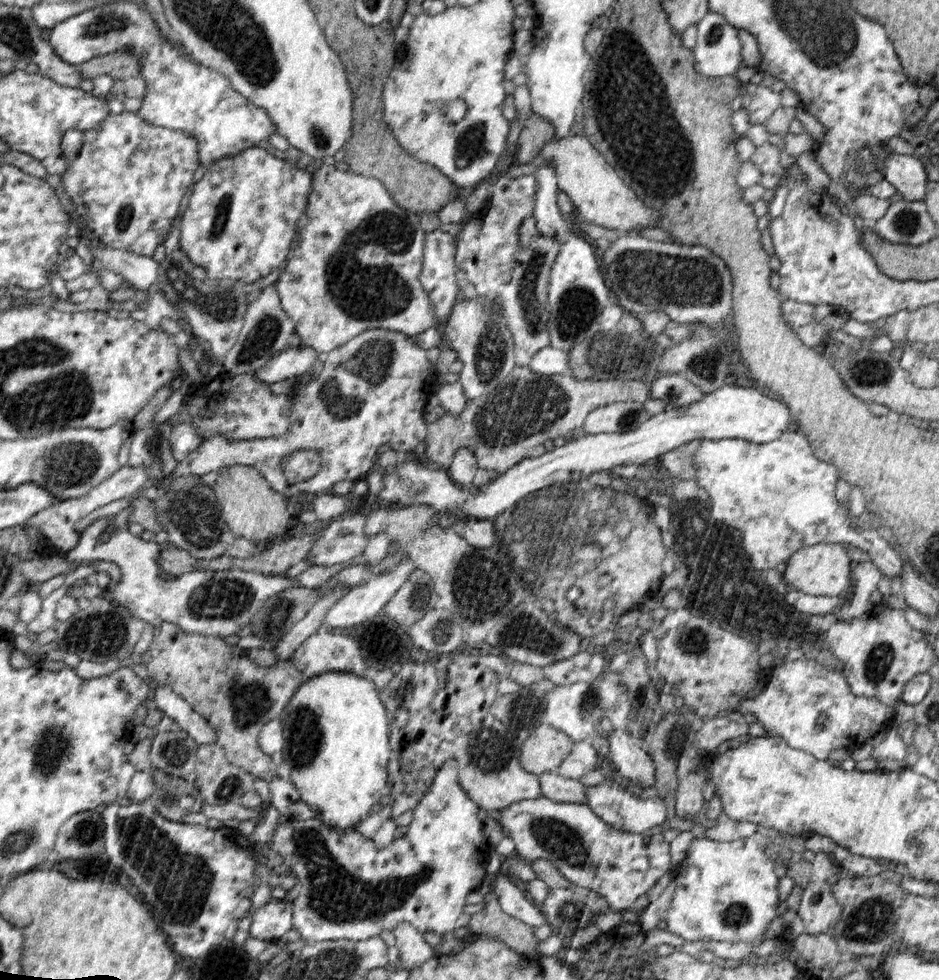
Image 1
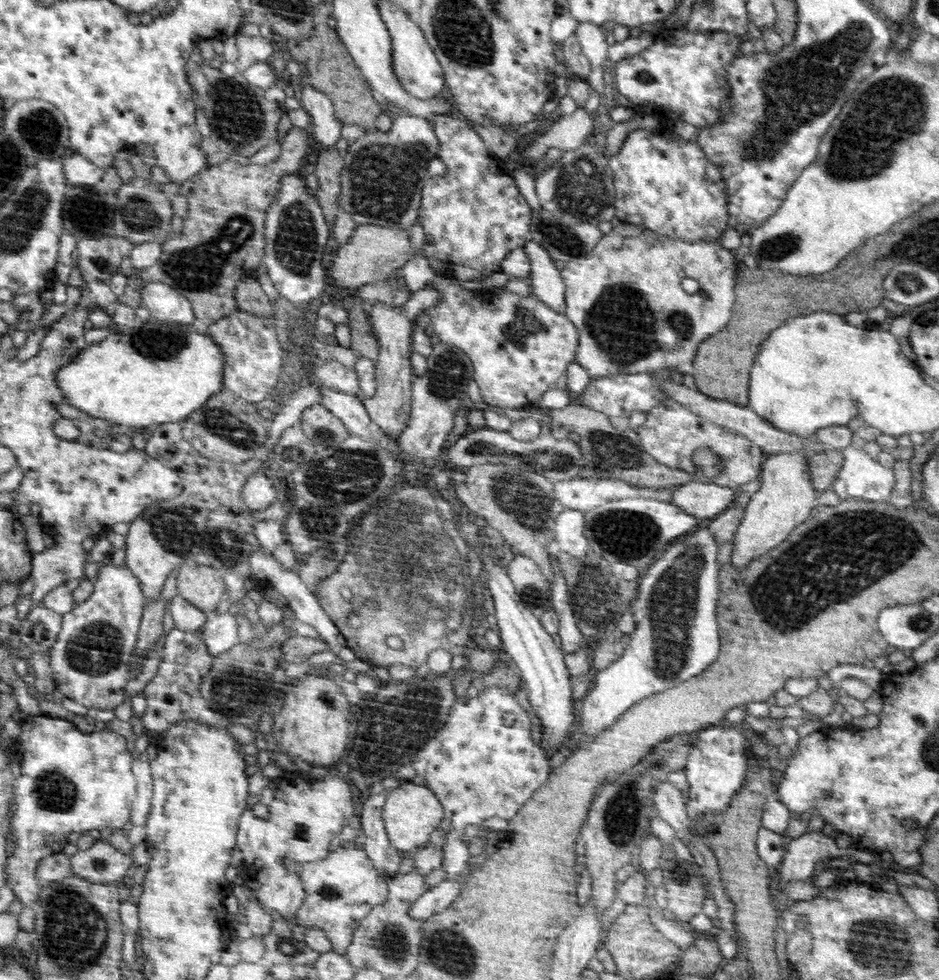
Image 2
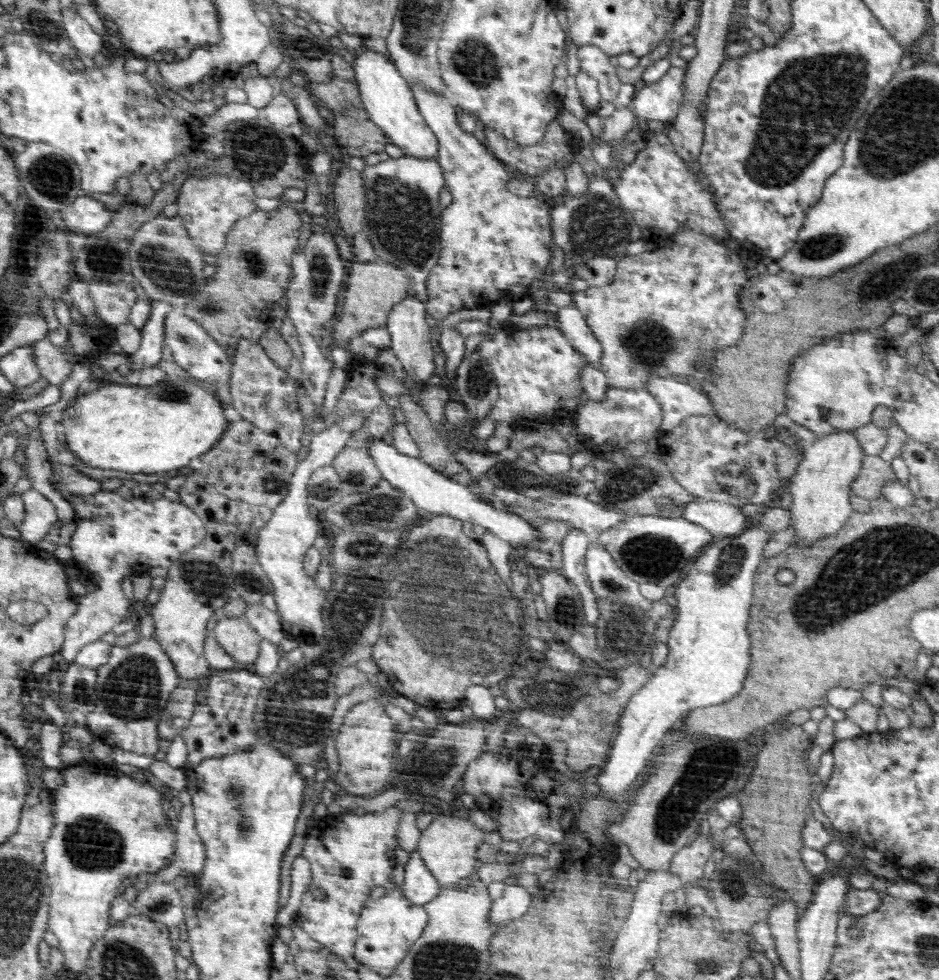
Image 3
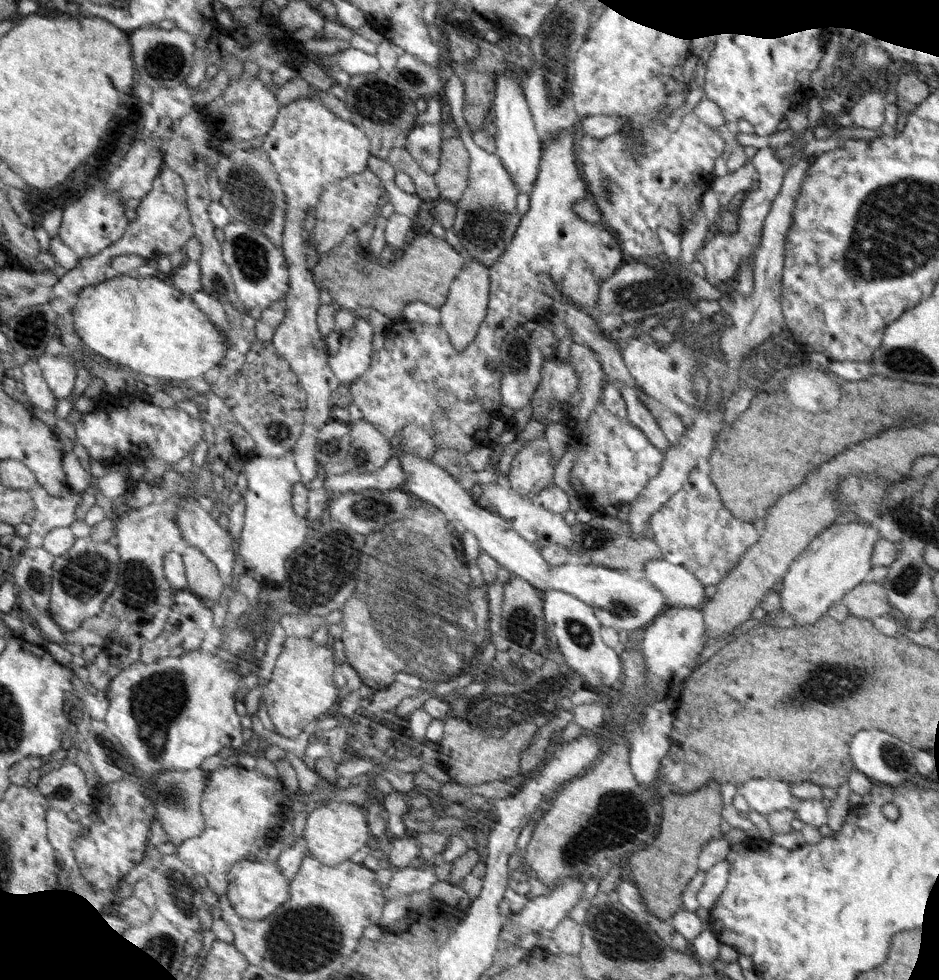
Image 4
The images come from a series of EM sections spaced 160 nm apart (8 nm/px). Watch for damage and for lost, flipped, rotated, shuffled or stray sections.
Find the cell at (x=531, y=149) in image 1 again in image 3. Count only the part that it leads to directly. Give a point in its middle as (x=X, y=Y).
(x=876, y=474)

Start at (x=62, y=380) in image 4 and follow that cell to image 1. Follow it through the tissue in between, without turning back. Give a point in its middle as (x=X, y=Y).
(x=413, y=948)

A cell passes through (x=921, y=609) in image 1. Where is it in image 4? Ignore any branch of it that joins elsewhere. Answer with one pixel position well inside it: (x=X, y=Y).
(x=404, y=881)

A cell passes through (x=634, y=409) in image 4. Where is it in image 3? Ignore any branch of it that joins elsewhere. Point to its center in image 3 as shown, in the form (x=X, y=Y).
(x=571, y=323)

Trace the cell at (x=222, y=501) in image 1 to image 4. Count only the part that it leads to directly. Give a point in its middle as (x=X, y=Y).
(x=425, y=274)

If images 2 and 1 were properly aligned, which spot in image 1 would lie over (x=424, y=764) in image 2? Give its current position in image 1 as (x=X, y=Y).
(x=768, y=553)

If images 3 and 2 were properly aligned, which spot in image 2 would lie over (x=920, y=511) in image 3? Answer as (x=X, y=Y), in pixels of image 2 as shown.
(x=888, y=502)

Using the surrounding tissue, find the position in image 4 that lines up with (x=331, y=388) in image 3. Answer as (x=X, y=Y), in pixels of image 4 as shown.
(x=368, y=351)

